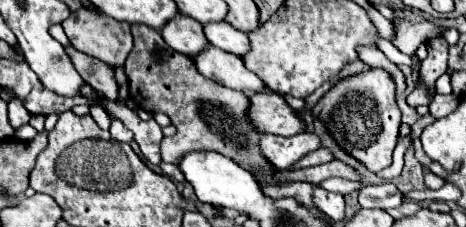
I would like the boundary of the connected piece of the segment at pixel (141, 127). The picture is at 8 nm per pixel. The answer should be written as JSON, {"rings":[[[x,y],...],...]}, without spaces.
{"rings":[[[102,102],[102,106],[118,120],[124,122],[124,126],[128,130],[134,132],[134,140],[138,142],[144,158],[152,164],[160,164],[162,156],[160,156],[160,142],[162,142],[162,128],[154,122],[154,120],[140,120],[126,104],[116,104],[116,102]]]}

